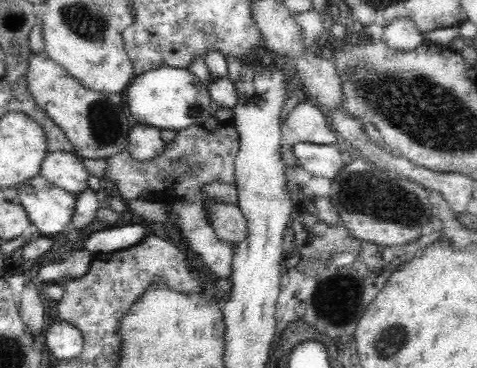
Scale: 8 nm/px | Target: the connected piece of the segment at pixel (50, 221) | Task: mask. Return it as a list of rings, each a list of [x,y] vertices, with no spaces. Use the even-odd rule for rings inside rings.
[[[38,175],[23,181],[17,186],[18,196],[16,200],[26,208],[26,213],[32,225],[35,225],[41,235],[52,235],[52,233],[65,233],[71,229],[71,221],[76,209],[77,197],[68,193],[56,184],[50,183],[44,176]]]

